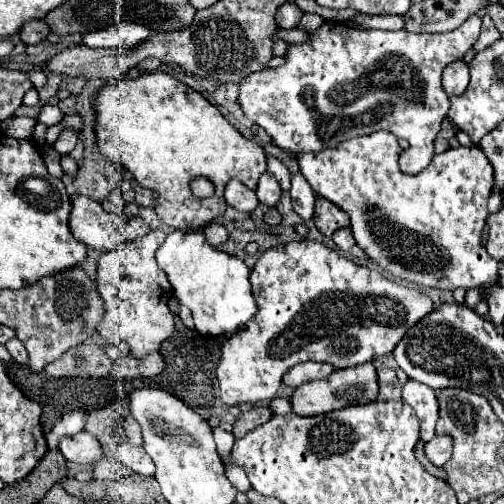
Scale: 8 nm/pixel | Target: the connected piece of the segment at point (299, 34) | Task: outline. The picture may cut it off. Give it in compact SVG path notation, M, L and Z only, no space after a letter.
M294 28L294 30L278 30L274 34L274 42L276 40L288 40L288 44L300 44L300 42L308 40L308 34L304 30L298 30L298 28Z

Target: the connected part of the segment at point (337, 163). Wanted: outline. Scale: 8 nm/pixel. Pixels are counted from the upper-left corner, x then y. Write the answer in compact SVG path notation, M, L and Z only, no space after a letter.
M374 132L356 136L354 140L346 140L322 152L300 152L294 156L300 172L310 182L314 192L350 214L350 228L356 244L390 276L440 290L496 284L498 260L494 260L482 244L482 232L488 218L488 198L494 186L494 170L486 154L478 146L450 148L442 154L434 154L428 168L416 176L410 176L398 168L400 152L402 148L394 134Z

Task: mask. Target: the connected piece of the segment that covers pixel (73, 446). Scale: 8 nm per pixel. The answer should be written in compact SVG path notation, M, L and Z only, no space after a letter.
M78 432L78 436L62 440L60 452L64 454L66 460L82 464L82 466L88 466L88 464L94 466L96 462L104 458L100 442L88 432Z

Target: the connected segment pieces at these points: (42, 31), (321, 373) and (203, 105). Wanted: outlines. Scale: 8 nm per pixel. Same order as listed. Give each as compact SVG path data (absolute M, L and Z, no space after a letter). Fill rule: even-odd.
M30 20L24 24L20 36L24 44L38 44L42 40L46 40L46 36L50 34L50 26L44 20Z
M302 362L302 364L296 364L294 368L290 368L290 372L286 372L286 376L282 376L282 384L290 386L290 388L298 388L312 380L324 380L332 370L334 368L330 368L330 364Z
M144 72L138 78L124 78L118 84L108 84L96 96L96 136L100 152L115 164L124 164L134 180L158 194L156 214L168 226L178 230L190 230L206 226L226 210L224 188L236 178L250 190L256 190L258 178L266 172L264 148L244 138L202 94L188 88L166 72ZM198 176L208 178L214 184L214 196L196 198L190 190L190 182Z

